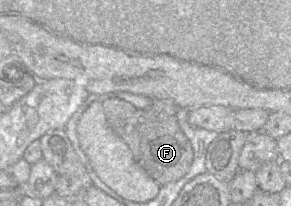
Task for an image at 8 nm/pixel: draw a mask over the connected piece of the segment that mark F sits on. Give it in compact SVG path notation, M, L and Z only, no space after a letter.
M117 97L105 100L102 105L108 125L129 146L137 164L160 186L176 182L186 175L194 159L194 150L179 125L177 112L180 108L172 100L152 99L150 106L146 109L138 109Z

